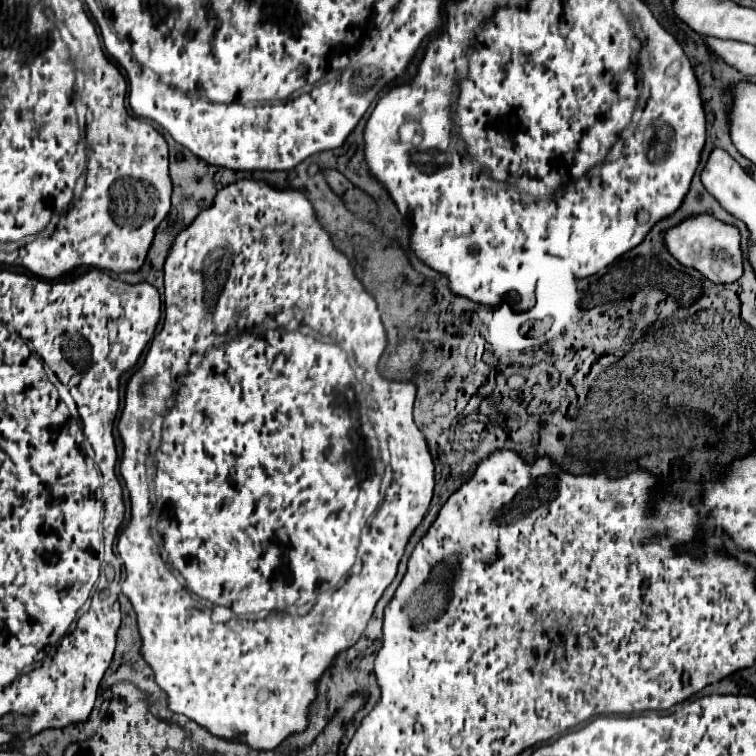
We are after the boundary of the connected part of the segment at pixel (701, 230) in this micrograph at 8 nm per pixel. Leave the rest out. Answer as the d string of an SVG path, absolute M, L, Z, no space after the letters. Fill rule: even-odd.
M692 214L680 224L668 228L664 234L664 246L680 264L702 272L716 284L736 282L742 276L742 250L738 230L710 214Z

